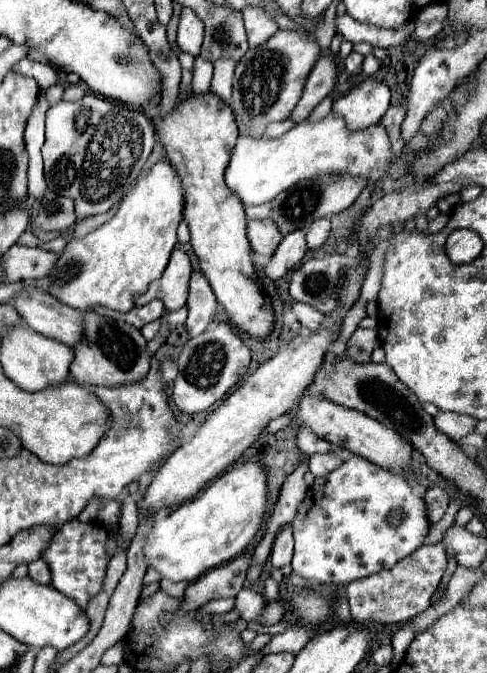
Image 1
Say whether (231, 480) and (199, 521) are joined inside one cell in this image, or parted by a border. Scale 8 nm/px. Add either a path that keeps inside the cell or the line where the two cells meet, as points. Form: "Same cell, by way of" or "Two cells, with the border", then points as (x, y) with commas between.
Same cell, by way of (210, 498)

